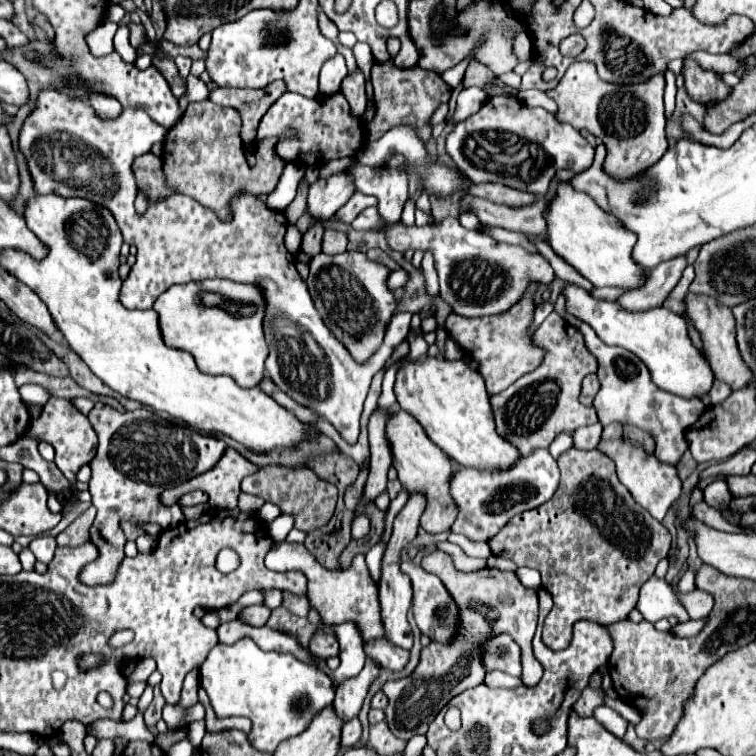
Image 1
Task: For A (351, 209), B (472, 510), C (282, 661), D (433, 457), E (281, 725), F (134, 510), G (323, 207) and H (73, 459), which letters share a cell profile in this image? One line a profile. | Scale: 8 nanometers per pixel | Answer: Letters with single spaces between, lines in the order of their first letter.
A
B
C E
D
F
G
H

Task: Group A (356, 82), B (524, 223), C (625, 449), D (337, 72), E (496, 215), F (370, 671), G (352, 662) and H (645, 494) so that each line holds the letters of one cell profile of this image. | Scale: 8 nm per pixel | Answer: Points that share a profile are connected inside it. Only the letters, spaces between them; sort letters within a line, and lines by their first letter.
A
B E
C H
D
F
G

